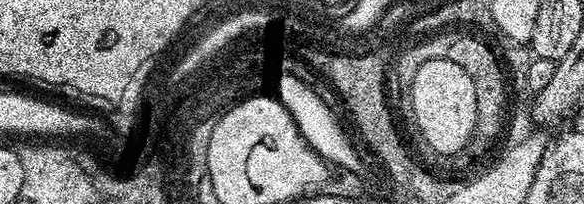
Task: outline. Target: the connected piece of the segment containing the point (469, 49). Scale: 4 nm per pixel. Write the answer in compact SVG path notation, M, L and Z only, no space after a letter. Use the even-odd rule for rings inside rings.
M444 29L432 34L430 37L420 38L418 41L415 41L412 47L410 45L404 46L402 55L399 56L397 62L397 68L403 74L403 79L410 81L413 73L417 73L417 69L425 61L444 59L445 61L453 61L457 65L461 65L461 69L465 69L465 73L469 73L469 77L473 77L473 90L477 92L477 125L473 129L473 137L470 142L470 156L474 161L479 161L482 155L498 141L499 134L503 131L503 118L507 115L507 87L509 91L509 79L505 74L505 67L501 59L501 64L499 64L499 59L495 56L494 49L485 40L478 39L475 35L466 35L465 32L459 30L463 29Z

